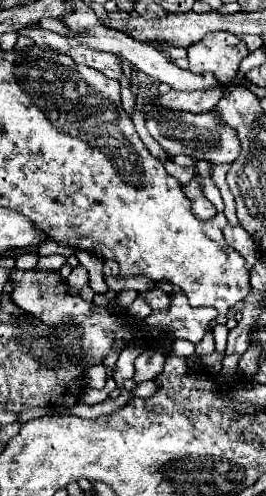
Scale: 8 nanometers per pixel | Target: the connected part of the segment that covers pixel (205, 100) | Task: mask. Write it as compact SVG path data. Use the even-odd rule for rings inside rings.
M205 89L205 91L169 91L159 97L159 103L169 109L181 109L191 113L211 111L219 99L223 97L223 89Z

